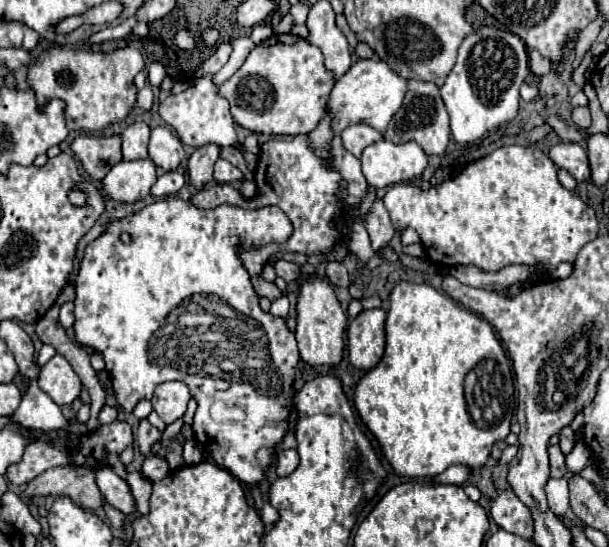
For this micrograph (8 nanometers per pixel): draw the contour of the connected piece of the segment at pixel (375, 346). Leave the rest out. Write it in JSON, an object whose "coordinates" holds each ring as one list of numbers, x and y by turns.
{"coordinates":[[383,308,363,310,347,328,349,360,355,368,371,370,385,350,385,316]]}

